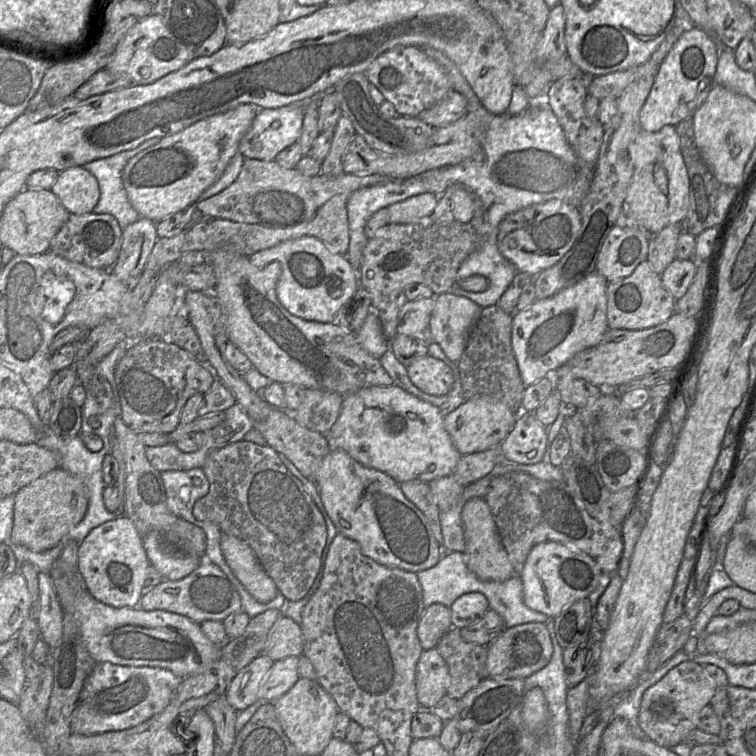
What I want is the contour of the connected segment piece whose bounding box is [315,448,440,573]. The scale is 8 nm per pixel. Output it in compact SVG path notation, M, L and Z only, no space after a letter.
M331 449L316 471L315 484L321 501L338 533L356 541L361 552L386 567L417 573L434 567L440 560L440 546L422 512L402 493L399 484L389 475L355 461L341 449Z

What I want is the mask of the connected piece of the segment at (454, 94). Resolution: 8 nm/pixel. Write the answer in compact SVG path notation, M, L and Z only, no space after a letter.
M450 90L442 100L422 111L417 118L437 128L453 123L467 113L467 100L457 91Z

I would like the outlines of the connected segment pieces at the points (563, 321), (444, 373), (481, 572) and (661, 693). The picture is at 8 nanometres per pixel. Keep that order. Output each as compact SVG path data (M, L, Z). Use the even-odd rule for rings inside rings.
M596 270L595 272L588 275L586 278L579 281L577 284L571 287L568 287L566 289L563 289L551 297L548 297L545 299L536 299L536 301L530 307L522 311L516 311L513 314L512 331L511 331L512 348L517 361L521 379L526 387L534 384L535 382L539 381L544 377L547 377L547 376L554 377L554 371L559 367L561 367L562 365L564 365L573 356L575 356L577 353L585 349L598 345L602 341L604 335L609 330L608 323L607 323L607 314L606 314L607 286L608 286L607 280Z
M428 354L414 361L406 369L412 384L429 395L443 396L454 384L451 368L442 360Z
M472 497L465 502L461 511L464 529L465 550L463 552L468 569L485 581L504 581L515 575L501 537L484 498Z
M692 660L682 662L643 693L638 724L649 740L670 749L697 729L700 712L710 705L715 690L702 665Z

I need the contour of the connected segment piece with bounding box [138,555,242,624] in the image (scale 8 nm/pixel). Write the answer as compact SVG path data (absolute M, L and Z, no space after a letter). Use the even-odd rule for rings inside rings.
M205 555L201 557L200 565L184 578L163 580L152 588L145 588L138 607L180 614L199 624L206 620L223 621L230 614L242 611L237 589L216 564L206 560Z

